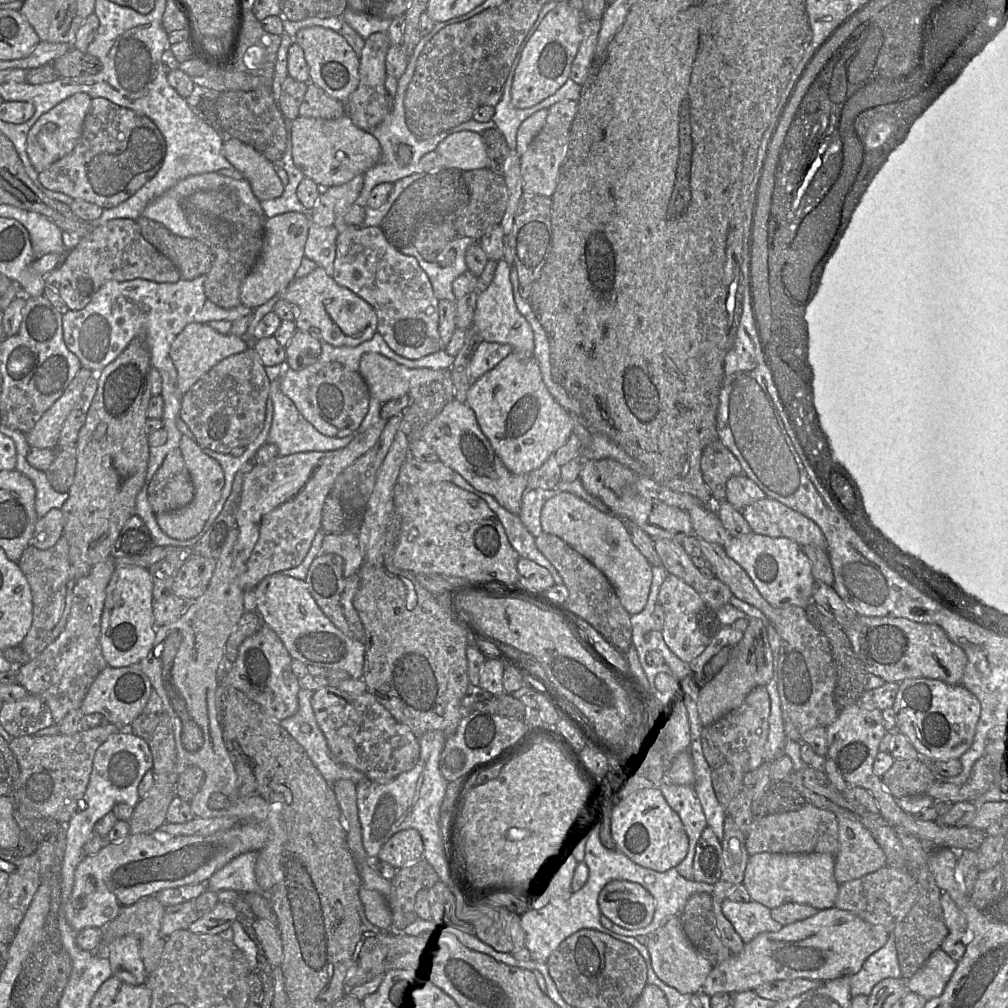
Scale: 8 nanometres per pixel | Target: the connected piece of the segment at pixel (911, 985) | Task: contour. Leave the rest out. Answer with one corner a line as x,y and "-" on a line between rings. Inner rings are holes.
938,948
924,965
906,980
907,989
927,1000
938,997
943,993
956,966
957,962

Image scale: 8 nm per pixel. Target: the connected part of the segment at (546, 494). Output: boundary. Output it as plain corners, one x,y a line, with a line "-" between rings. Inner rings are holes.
557,488
534,489
524,492
518,516
526,529
534,537
539,536
543,532
540,516
544,503
558,493
559,491

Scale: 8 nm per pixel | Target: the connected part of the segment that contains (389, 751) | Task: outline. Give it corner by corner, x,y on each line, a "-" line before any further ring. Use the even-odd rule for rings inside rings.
327,685
313,692
311,706
334,759
362,772
370,781
388,783
418,762
419,738
396,721
372,694
350,694

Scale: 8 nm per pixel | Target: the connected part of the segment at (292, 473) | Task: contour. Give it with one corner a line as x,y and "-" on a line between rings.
380,418
364,432
356,432
354,439
344,448
278,456
264,465
255,465
246,474
237,512
239,537
232,550
233,569
244,591
254,589
268,575
302,563
321,529
323,505
336,478
374,446
386,421

